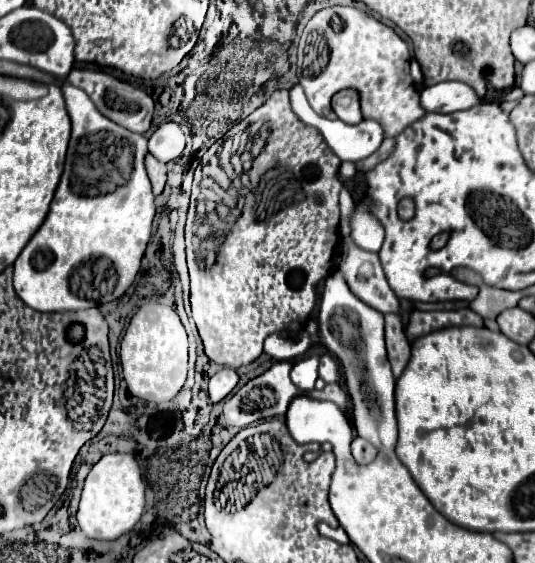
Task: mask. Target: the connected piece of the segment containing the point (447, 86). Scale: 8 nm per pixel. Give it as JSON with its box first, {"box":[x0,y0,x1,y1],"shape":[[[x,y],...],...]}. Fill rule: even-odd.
{"box":[420,81,484,113],"shape":[[[444,81],[420,91],[420,105],[424,111],[454,113],[478,103],[484,103],[484,99],[478,99],[478,95],[474,95],[474,89],[460,81]]]}

